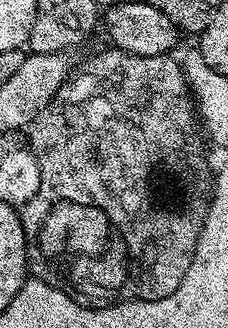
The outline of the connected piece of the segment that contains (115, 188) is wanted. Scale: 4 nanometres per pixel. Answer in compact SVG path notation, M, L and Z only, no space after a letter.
M116 48L108 49L102 54L95 55L93 63L82 74L74 73L61 85L61 90L54 96L53 101L37 113L35 120L27 130L27 135L29 134L27 148L37 157L41 178L49 178L49 182L53 182L53 186L57 186L57 190L61 190L61 194L69 194L69 198L77 198L77 201L90 202L95 208L103 208L109 210L109 214L113 214L113 222L117 222L117 226L121 226L121 230L125 230L125 238L129 238L129 246L133 246L133 252L137 255L135 278L133 282L129 282L129 290L125 290L125 294L131 295L134 300L150 302L156 298L163 298L175 288L179 288L183 276L187 274L187 268L191 268L189 254L193 254L193 238L197 238L196 232L193 231L193 222L189 222L189 218L181 218L181 214L165 214L165 210L156 210L147 192L149 191L149 173L153 170L153 166L157 166L160 158L169 158L177 150L181 150L181 146L185 146L185 141L189 139L189 129L191 128L189 110L195 105L195 99L181 68L181 63L176 57L164 54L135 56Z

